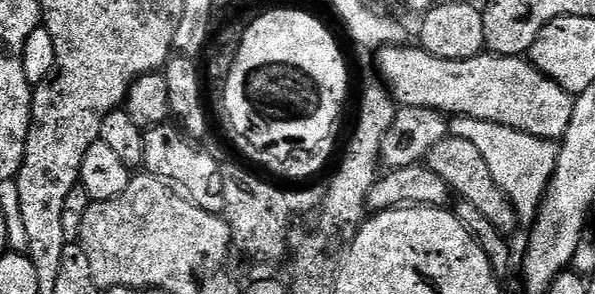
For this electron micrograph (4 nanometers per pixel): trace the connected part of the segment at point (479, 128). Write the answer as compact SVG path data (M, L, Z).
M454 117L451 134L455 138L471 140L471 144L483 152L483 160L487 160L487 168L491 168L495 184L508 196L509 203L517 213L518 223L532 223L544 200L549 179L555 172L558 147L548 138L536 138L494 122L474 118Z

